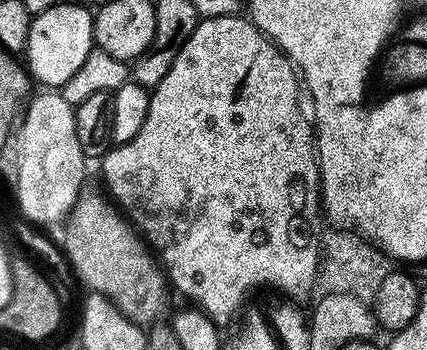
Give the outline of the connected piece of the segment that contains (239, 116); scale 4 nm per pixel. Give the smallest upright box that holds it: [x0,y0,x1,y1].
[99,16,323,327]

